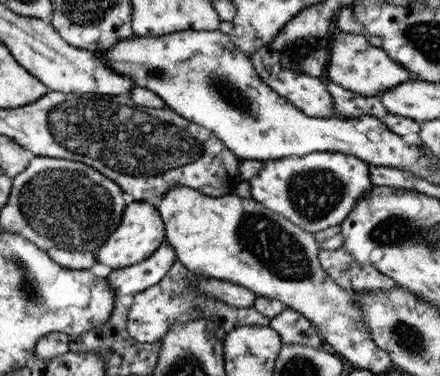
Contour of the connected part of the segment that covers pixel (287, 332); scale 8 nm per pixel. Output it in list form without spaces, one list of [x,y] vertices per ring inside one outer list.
[[[286,306],[272,316],[267,325],[280,334],[282,344],[299,344],[315,349],[322,346],[318,330],[301,313]]]

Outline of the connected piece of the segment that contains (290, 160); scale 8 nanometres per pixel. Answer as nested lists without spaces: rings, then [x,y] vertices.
[[[311,152],[303,156],[263,160],[259,174],[249,178],[247,183],[251,199],[310,233],[341,224],[353,210],[353,204],[372,186],[367,163],[340,152]]]

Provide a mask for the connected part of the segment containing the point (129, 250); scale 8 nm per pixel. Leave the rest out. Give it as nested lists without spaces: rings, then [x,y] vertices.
[[[132,201],[125,205],[117,228],[95,249],[95,258],[99,264],[107,266],[110,270],[119,270],[145,260],[163,240],[163,222],[154,205],[147,201]]]

